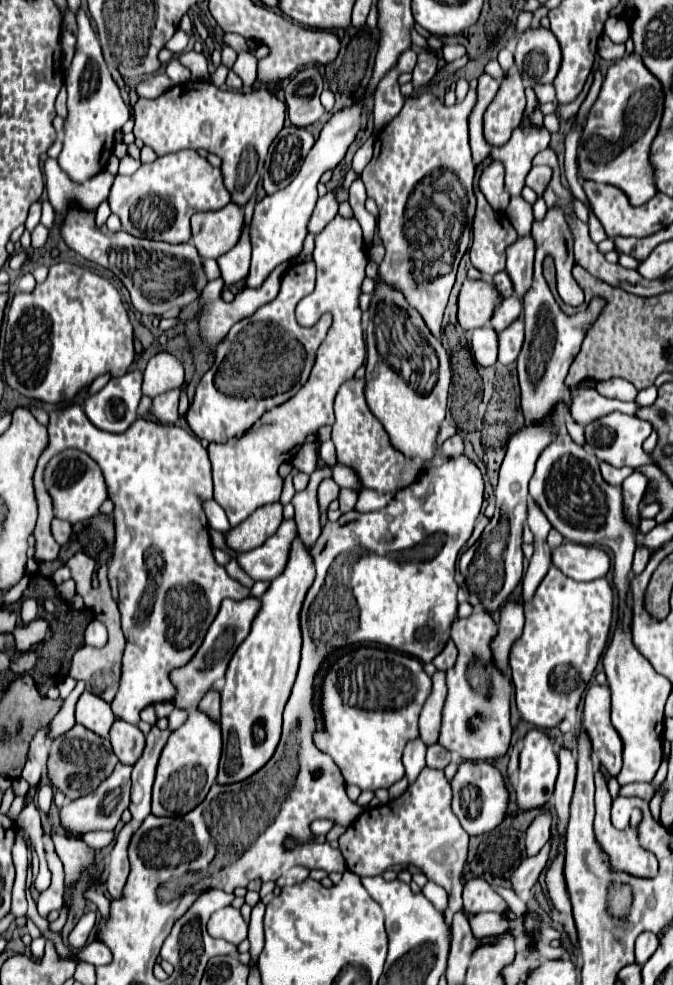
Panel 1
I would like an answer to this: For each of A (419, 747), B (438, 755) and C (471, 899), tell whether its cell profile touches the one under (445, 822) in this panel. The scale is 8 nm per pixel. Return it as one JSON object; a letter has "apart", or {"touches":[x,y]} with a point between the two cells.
{"A":{"touches":[418,775]},"B":{"touches":[434,768]},"C":{"touches":[463,902]}}

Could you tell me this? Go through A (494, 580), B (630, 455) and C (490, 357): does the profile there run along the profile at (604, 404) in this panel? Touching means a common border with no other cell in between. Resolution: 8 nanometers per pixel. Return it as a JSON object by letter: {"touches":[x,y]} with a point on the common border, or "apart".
{"A":{"touches":[569,404]},"B":{"touches":[607,414]},"C":"apart"}

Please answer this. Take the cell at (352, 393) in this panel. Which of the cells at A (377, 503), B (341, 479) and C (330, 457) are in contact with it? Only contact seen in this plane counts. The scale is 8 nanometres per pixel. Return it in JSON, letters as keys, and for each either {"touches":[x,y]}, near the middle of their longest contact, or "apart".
{"A":{"touches":[377,490]},"B":{"touches":[354,470]},"C":{"touches":[336,450]}}

